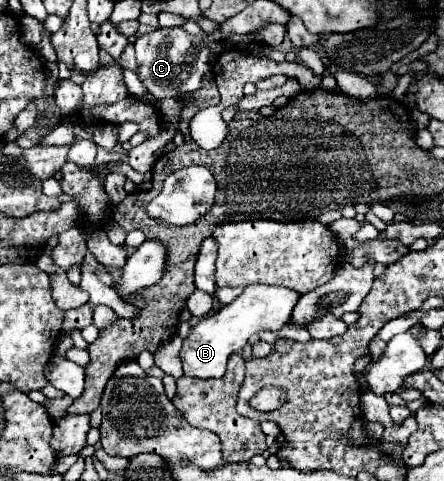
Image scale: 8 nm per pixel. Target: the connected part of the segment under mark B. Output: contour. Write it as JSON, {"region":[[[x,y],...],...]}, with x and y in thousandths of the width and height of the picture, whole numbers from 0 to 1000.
{"region":[[[592,588],[556,593],[552,605],[525,630],[498,638],[489,651],[453,663],[444,676],[430,680],[426,701],[412,709],[408,721],[408,751],[417,780],[453,788],[507,780],[516,738],[543,730],[565,696],[583,696],[588,688],[628,688],[642,672],[651,672],[660,638],[669,634],[673,617],[678,609],[651,597],[592,593]]]}

